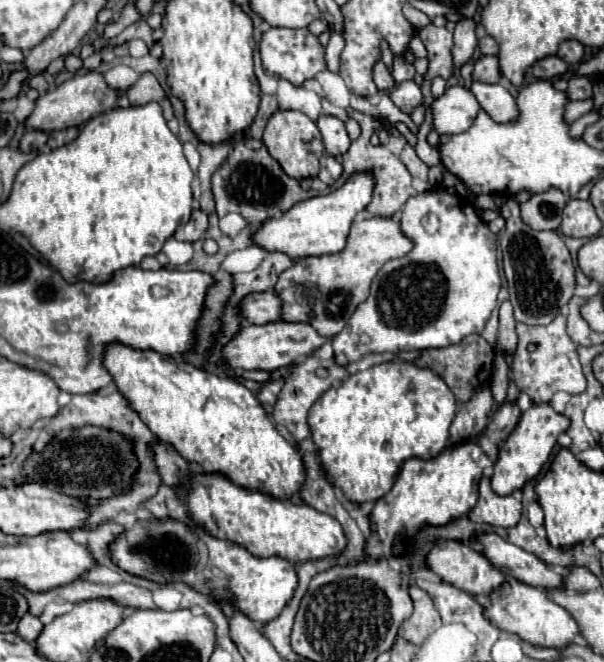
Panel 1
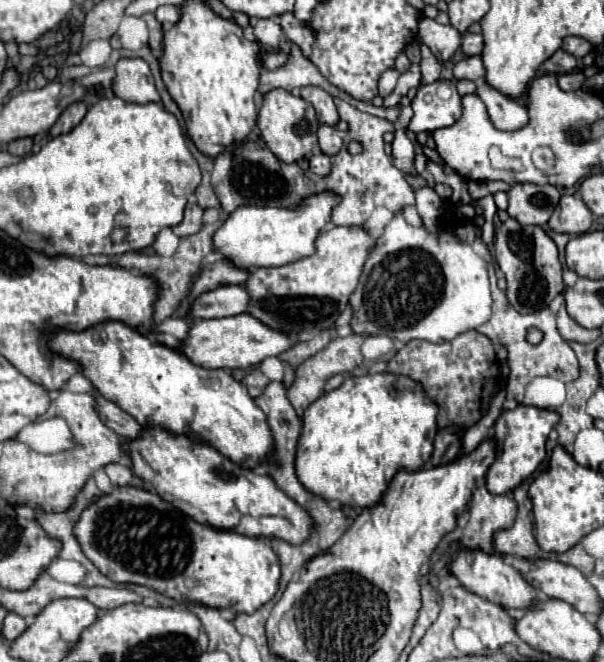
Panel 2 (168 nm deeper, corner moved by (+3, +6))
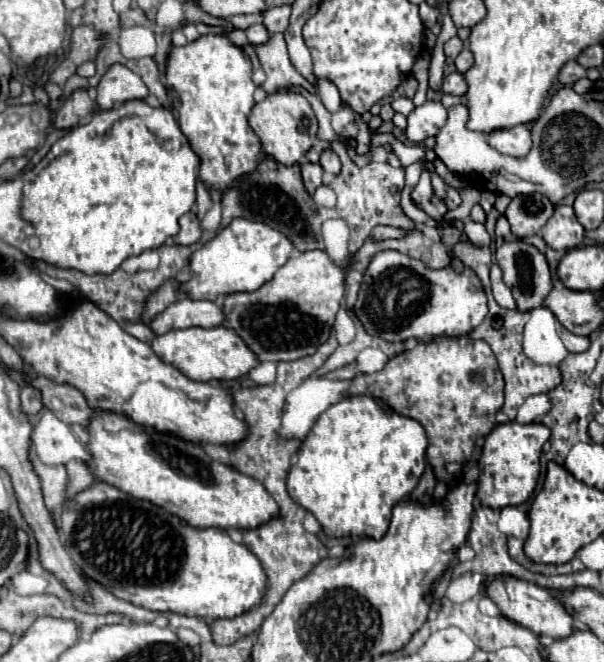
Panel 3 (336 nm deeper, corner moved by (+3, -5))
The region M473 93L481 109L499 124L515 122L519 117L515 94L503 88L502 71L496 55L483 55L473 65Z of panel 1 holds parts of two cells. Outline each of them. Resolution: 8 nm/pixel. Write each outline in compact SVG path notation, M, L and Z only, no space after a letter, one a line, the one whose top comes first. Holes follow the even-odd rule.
M483 55L473 65L473 81L488 84L500 83L503 80L499 71L499 61L496 55Z
M473 81L470 91L473 93L481 109L485 110L491 119L499 124L515 122L519 117L519 107L516 105L515 94L509 94L503 88L503 82L488 84Z

